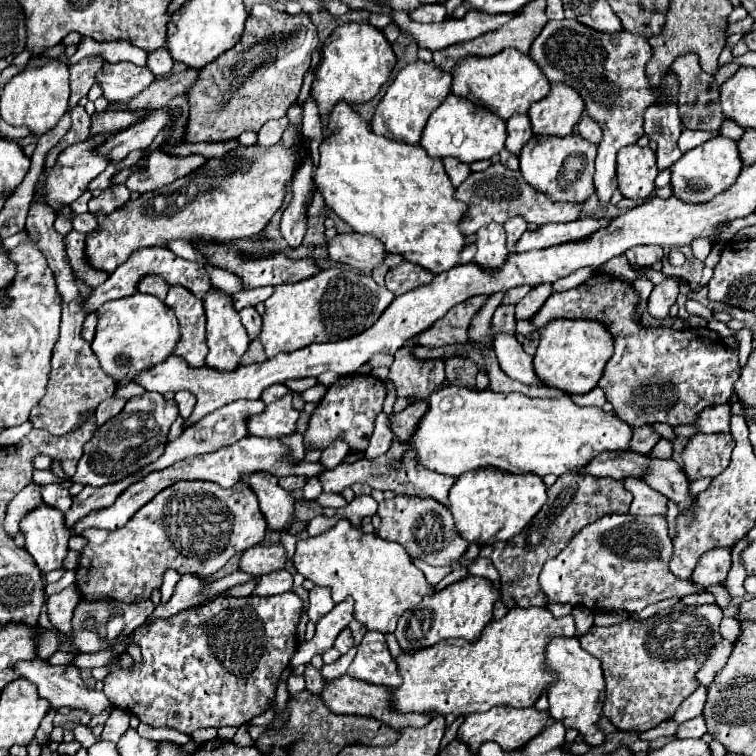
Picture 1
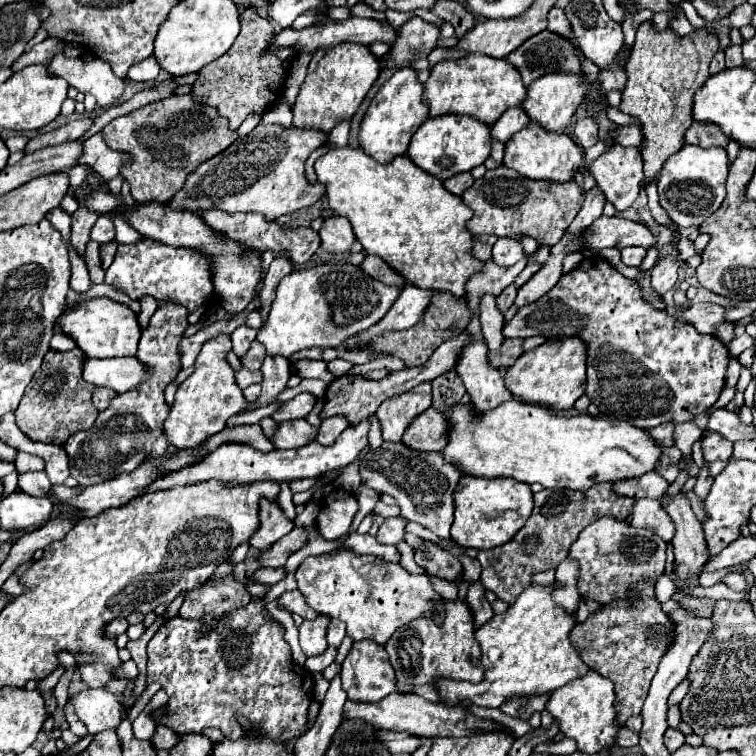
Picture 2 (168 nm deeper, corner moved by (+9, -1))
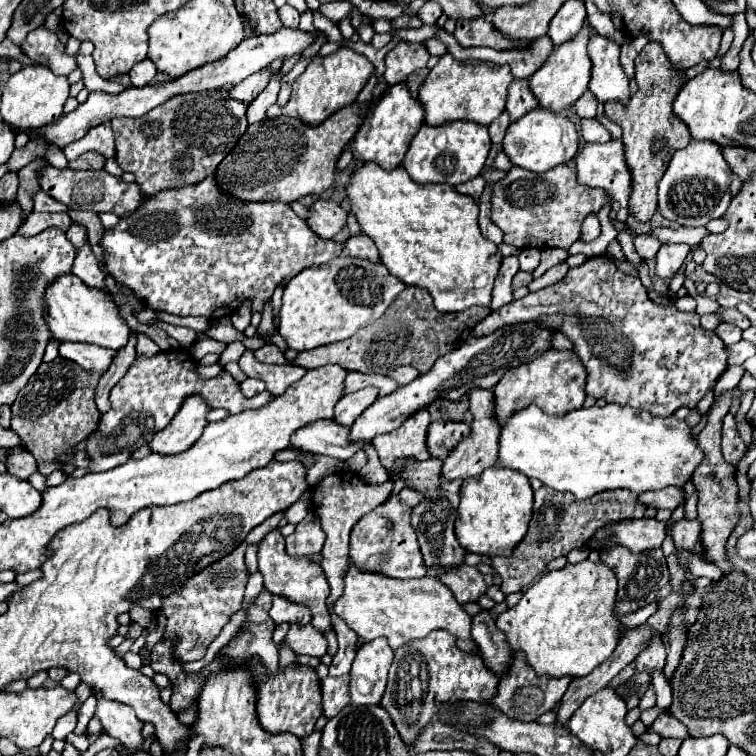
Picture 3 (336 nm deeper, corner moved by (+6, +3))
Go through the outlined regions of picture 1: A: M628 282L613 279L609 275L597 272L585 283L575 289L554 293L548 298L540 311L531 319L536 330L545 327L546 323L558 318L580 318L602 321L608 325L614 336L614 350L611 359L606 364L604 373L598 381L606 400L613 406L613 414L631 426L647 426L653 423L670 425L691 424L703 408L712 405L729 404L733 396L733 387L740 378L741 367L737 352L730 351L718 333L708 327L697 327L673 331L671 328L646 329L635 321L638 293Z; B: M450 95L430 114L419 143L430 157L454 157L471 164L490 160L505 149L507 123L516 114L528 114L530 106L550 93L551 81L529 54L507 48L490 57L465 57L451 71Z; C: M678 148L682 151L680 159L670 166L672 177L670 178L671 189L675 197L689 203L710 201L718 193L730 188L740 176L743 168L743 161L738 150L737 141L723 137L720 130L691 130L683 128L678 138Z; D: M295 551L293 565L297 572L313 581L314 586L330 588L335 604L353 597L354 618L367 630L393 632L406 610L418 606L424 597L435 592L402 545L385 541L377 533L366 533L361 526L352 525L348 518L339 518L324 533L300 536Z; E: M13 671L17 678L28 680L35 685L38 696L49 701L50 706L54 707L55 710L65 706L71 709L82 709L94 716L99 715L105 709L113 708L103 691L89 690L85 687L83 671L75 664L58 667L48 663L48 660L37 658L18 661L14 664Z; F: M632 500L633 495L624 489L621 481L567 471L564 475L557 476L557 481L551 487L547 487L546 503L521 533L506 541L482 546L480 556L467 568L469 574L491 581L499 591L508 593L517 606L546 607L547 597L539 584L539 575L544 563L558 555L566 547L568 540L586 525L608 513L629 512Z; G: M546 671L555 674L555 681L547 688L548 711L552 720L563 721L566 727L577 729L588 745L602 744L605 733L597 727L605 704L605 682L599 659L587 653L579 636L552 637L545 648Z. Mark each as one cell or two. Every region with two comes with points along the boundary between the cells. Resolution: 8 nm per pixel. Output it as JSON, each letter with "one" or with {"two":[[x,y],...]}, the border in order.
{"A":"one","B":{"two":[[450,92],[463,96],[475,104],[489,108],[505,121]]},"C":{"two":[[720,134],[705,140],[682,154]]},"D":"one","E":"one","F":{"two":[[480,556],[488,557],[491,560],[491,563],[497,570],[499,587]]},"G":"one"}

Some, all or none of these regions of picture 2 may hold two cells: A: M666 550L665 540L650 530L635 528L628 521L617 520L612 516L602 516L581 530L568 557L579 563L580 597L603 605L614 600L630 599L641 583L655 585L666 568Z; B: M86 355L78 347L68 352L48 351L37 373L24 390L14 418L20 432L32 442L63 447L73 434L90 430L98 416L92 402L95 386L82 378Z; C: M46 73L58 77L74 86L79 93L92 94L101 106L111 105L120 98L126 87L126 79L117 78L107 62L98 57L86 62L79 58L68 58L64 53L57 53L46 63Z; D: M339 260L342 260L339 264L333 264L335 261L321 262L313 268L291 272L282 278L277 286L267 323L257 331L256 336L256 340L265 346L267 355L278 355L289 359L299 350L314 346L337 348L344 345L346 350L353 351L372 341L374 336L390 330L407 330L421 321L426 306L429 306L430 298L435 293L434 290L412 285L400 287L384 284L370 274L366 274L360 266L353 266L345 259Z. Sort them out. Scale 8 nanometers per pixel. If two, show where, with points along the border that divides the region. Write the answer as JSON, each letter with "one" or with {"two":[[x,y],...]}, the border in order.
{"A":"one","B":"one","C":"one","D":{"two":[[402,287],[399,296],[382,318],[363,331],[349,337],[344,344]]}}

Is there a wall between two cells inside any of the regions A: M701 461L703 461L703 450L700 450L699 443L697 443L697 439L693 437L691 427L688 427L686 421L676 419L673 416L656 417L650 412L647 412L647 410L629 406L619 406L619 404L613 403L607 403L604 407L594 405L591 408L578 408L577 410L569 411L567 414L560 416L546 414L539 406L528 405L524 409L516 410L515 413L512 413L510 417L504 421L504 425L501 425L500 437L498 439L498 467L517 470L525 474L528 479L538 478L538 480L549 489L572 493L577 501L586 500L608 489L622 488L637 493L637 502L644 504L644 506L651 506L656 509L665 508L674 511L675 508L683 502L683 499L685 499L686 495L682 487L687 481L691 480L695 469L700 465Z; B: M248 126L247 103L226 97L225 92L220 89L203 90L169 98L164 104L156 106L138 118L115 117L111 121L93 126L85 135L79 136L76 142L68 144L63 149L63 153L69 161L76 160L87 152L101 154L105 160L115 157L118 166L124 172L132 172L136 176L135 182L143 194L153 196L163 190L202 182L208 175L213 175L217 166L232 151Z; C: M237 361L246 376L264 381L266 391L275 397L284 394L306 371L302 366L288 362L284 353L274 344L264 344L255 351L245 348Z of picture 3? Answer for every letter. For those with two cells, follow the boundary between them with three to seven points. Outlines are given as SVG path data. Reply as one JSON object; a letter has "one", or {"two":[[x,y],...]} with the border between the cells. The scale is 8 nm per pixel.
{"A":{"two":[[681,488],[675,485],[666,485],[659,489],[646,490],[637,494]]},"B":{"two":[[111,121],[110,126],[115,156]]},"C":{"two":[[254,351],[254,358],[263,363],[288,362]]}}

